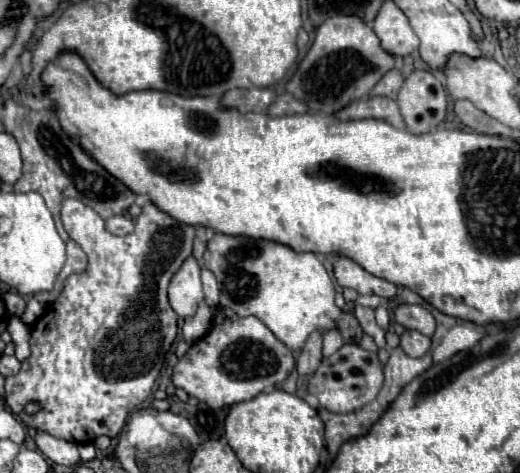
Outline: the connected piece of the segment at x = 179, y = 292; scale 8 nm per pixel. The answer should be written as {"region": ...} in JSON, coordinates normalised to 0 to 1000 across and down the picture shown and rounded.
{"region":[[[362,541],[346,571],[335,579],[327,609],[323,609],[323,630],[331,655],[346,668],[369,668],[377,660],[381,643],[388,638],[388,596],[385,596],[385,558],[373,541]]]}

